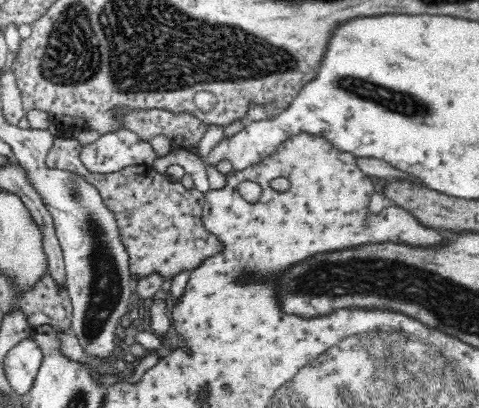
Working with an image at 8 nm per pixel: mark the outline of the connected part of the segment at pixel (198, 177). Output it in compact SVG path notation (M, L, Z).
M181 147L178 148L175 153L171 153L171 155L169 155L169 153L162 155L161 159L157 159L155 163L151 164L151 167L154 168L155 171L159 171L161 175L164 175L167 172L167 167L172 164L181 165L184 171L191 175L195 189L204 195L211 190L206 164L201 157L189 153L188 149Z

